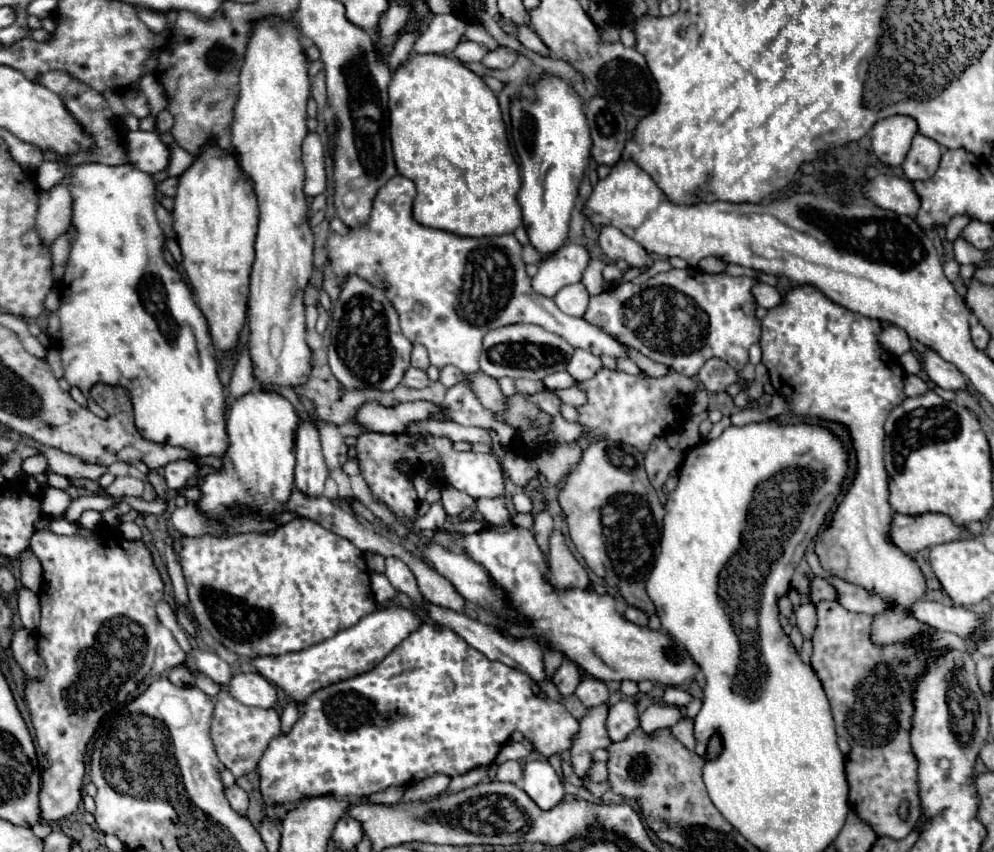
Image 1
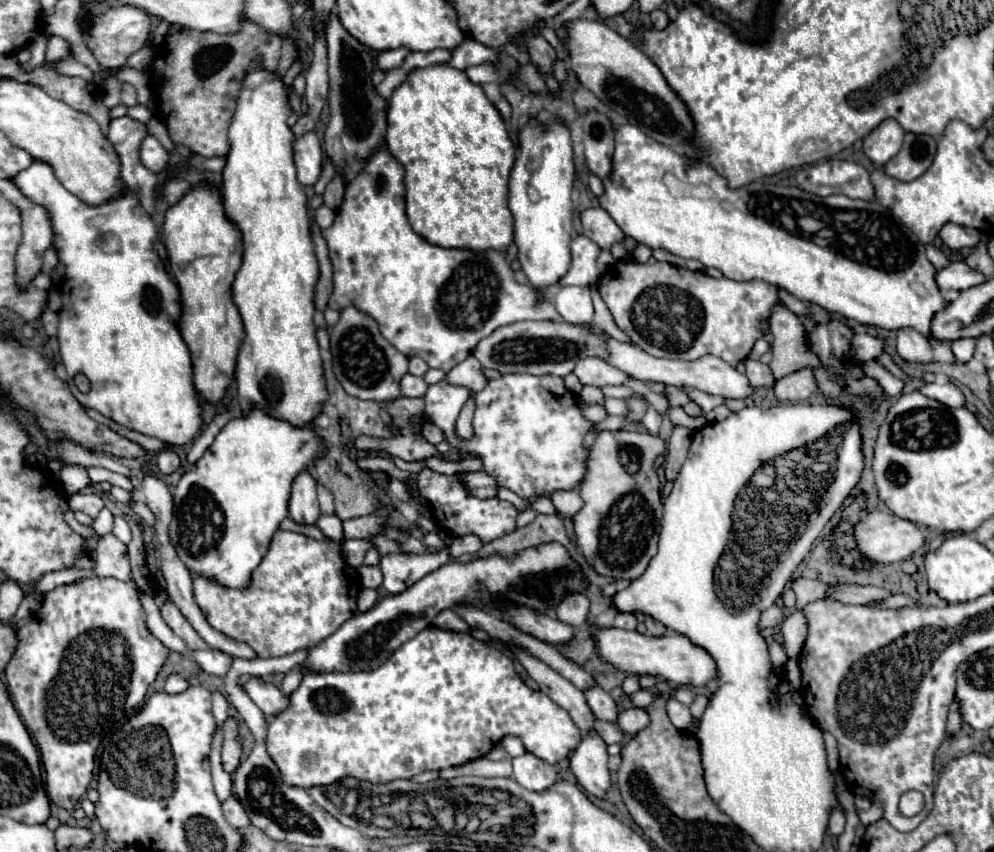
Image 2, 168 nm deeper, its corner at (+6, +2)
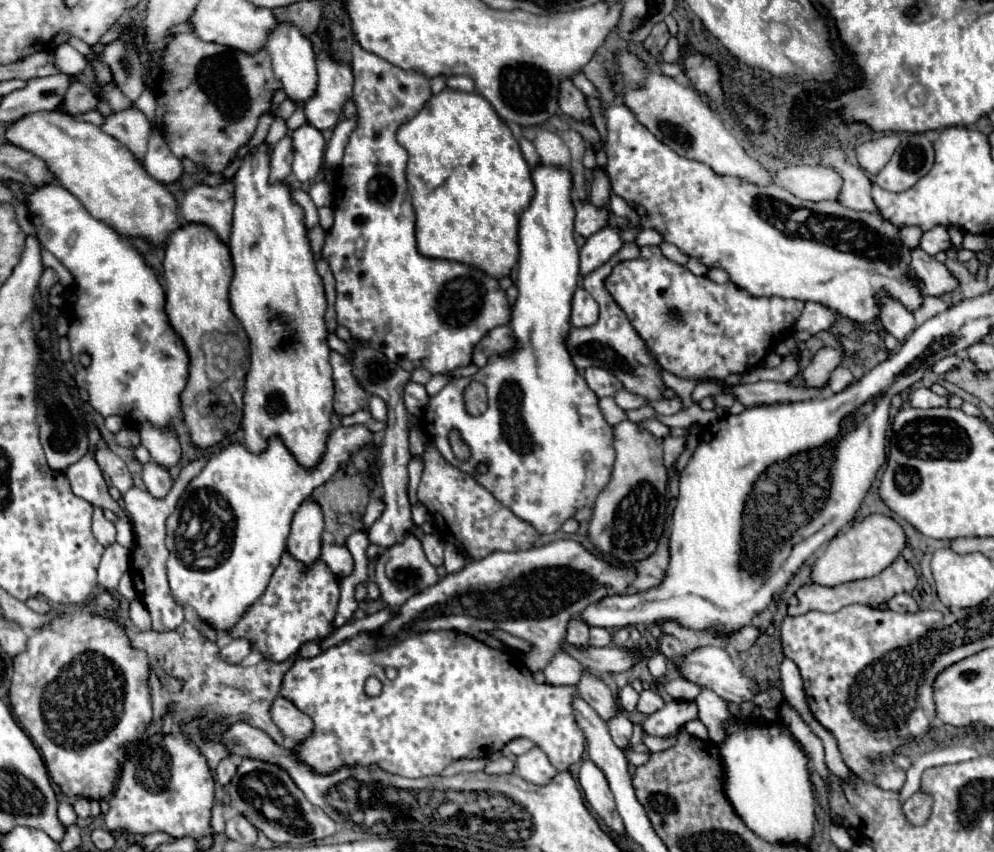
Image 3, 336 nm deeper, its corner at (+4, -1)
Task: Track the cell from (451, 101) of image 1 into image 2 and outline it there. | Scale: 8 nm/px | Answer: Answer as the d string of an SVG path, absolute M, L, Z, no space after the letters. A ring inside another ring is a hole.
M448 65L414 69L388 101L386 143L390 153L406 167L406 213L412 229L422 239L446 249L494 249L506 253L514 231L508 209L508 179L516 149L498 109L488 101L480 85L474 85L464 71Z

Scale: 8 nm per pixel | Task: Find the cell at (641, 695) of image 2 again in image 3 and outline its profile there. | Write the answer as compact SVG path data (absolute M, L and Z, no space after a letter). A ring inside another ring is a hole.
M624 686L624 688L620 690L620 704L622 704L622 708L624 708L626 712L634 712L634 710L636 710L638 698L640 698L640 694L634 692L632 686Z

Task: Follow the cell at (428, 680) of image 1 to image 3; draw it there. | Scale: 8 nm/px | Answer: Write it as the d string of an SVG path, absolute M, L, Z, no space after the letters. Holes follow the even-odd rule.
M438 630L438 632L424 632L416 638L408 638L404 642L398 642L394 646L388 646L386 650L376 650L374 648L374 638L364 632L360 636L356 636L354 640L348 640L344 642L342 646L334 646L318 656L314 656L312 660L296 660L294 666L288 670L288 674L284 676L284 684L282 684L282 694L284 698L288 698L290 702L294 702L304 714L308 714L314 722L314 730L308 738L304 738L302 742L292 742L292 750L296 754L296 760L300 760L302 764L306 764L308 768L312 768L316 774L332 774L344 766L352 766L352 764L362 764L366 768L372 768L372 766L378 766L380 770L384 772L390 772L390 774L398 774L398 776L404 776L404 778L422 778L422 776L434 776L434 774L440 774L448 764L456 762L456 760L462 760L462 758L488 758L492 756L494 752L502 750L510 740L514 738L528 738L532 740L538 748L544 750L544 754L548 756L550 764L562 772L562 770L568 770L572 764L580 762L582 760L582 754L584 754L584 734L582 730L576 726L576 720L572 716L572 698L578 694L576 692L576 686L550 686L550 684L536 684L534 678L532 678L532 672L522 664L520 658L508 654L508 652L502 652L502 650L496 650L496 648L490 648L486 646L484 642L478 642L474 640L472 636L468 634L462 634L462 632L454 632L454 630ZM386 668L394 668L398 674L394 680L386 678L384 670ZM368 676L376 676L380 682L382 682L382 692L378 696L368 696L364 692L364 682Z

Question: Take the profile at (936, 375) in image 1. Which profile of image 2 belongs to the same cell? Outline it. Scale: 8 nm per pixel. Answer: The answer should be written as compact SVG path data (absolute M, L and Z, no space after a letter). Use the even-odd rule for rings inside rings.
M910 327L898 329L896 351L906 361L914 361L914 363L932 361L932 345L930 345L930 341L922 333L918 333L916 329L910 329Z

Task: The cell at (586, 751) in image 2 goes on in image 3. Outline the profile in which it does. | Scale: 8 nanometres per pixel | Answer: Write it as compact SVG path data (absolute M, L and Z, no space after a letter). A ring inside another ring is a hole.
M590 758L582 760L578 782L584 790L588 804L594 808L594 812L612 830L616 830L618 834L624 834L624 824L616 812L616 804L614 804L612 790L608 788L608 780L604 780L604 772L600 772L600 768L596 768L596 764L592 764Z

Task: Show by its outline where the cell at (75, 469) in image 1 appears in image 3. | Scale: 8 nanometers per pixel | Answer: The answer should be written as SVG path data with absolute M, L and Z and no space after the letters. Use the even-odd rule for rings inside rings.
M200 456L194 462L188 462L180 476L176 478L170 494L162 500L156 500L148 494L148 490L140 490L140 488L130 488L128 490L128 500L126 500L126 510L132 514L134 518L134 534L136 534L136 546L132 550L132 562L130 562L130 576L134 582L134 588L138 592L138 598L142 600L142 604L146 606L146 610L152 616L152 628L158 632L164 630L174 630L184 622L184 608L180 608L180 604L176 604L176 600L172 600L172 590L168 588L168 572L166 572L166 560L168 560L168 548L164 544L164 536L166 536L166 528L164 522L166 518L172 514L174 506L176 506L176 494L180 498L180 494L184 492L184 488L188 486L188 482L204 468L208 456Z

